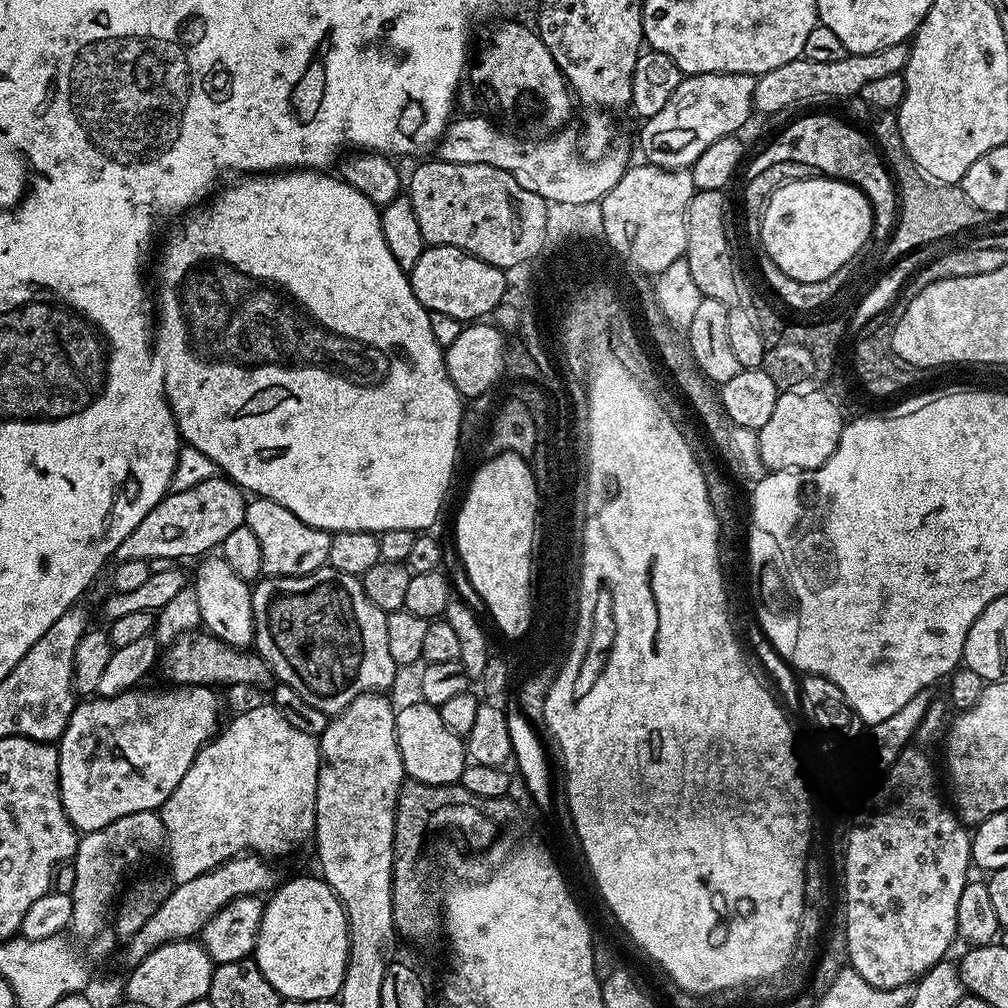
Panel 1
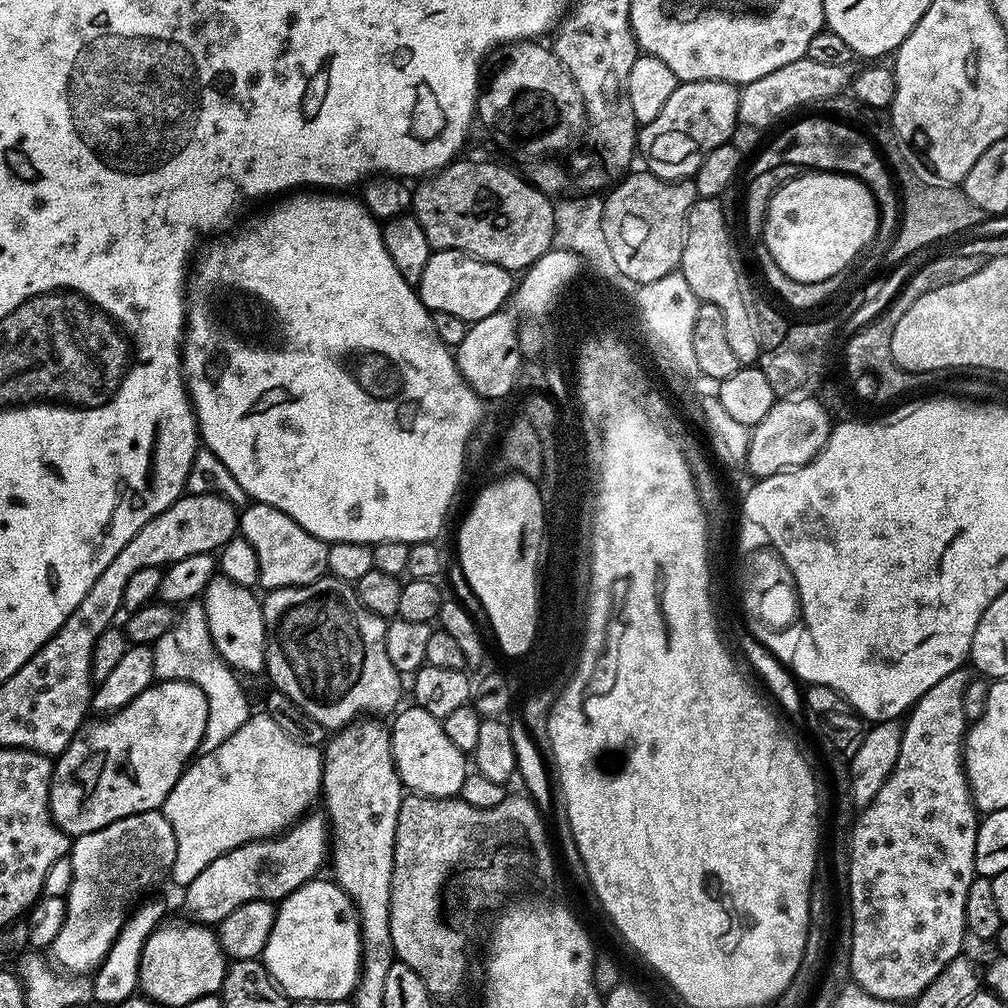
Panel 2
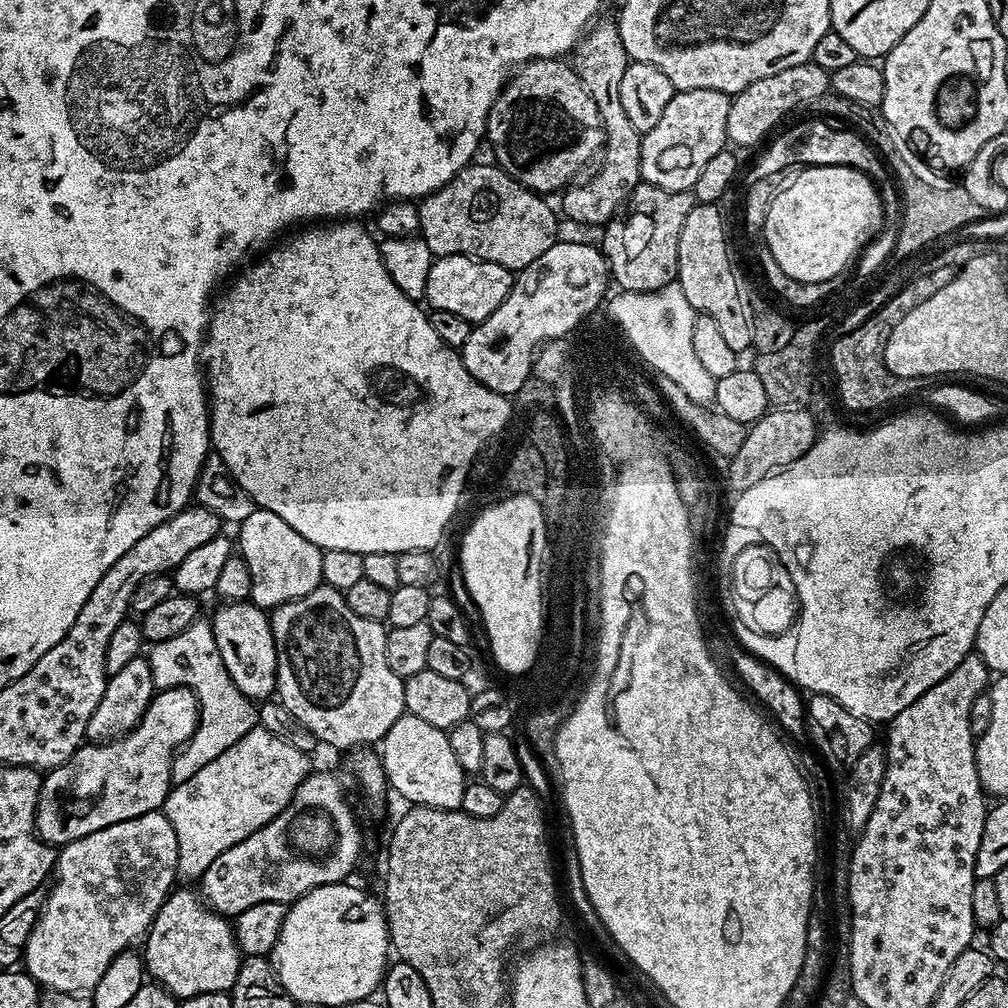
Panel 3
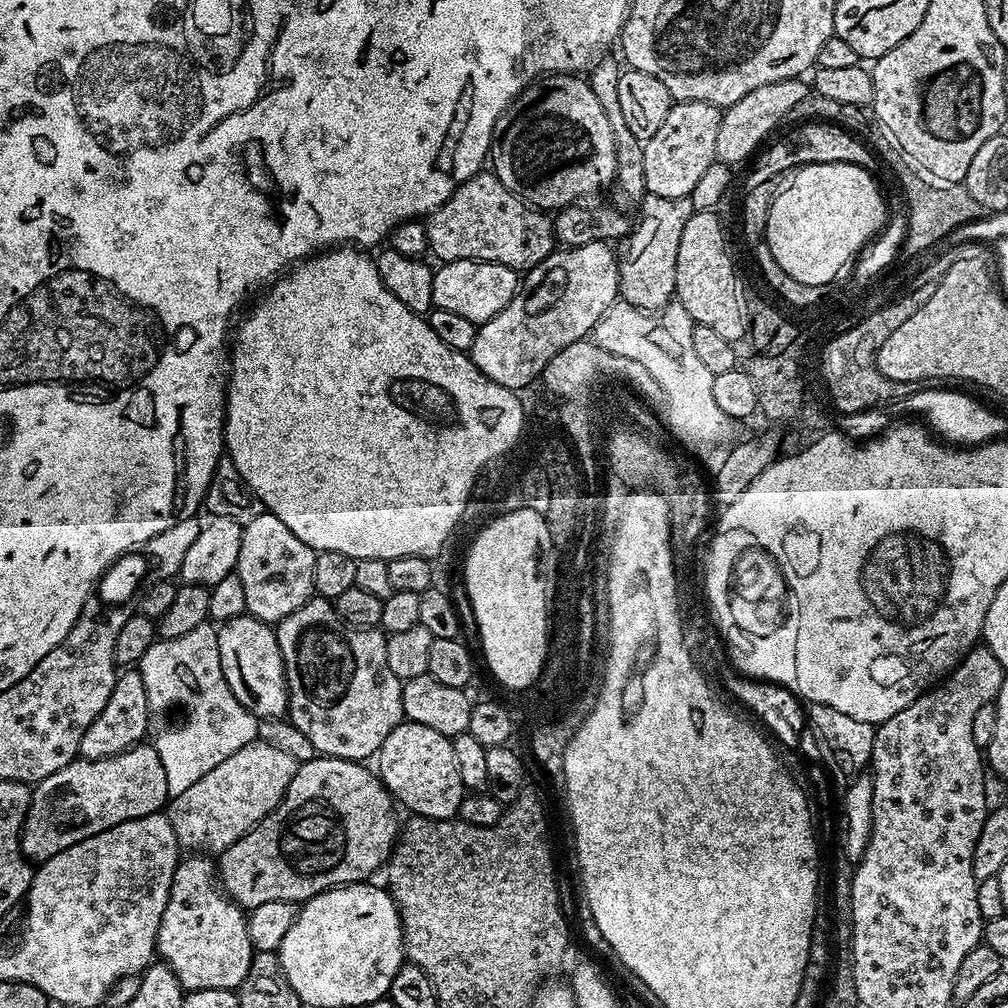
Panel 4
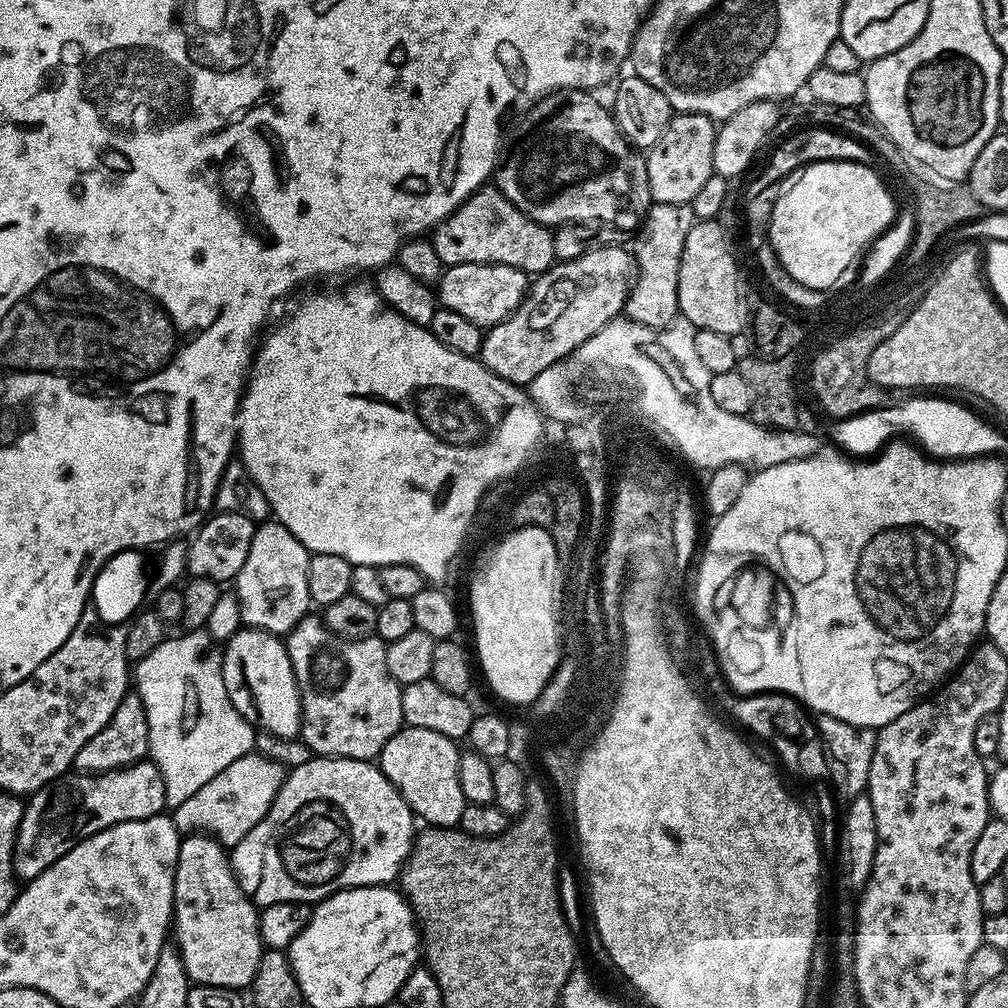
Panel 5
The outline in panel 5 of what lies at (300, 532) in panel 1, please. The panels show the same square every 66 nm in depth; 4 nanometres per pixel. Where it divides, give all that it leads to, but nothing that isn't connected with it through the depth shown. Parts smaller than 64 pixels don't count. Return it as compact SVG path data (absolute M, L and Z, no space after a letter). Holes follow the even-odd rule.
M260 522L255 525L253 541L246 562L234 579L234 595L240 603L240 619L249 628L273 632L283 637L302 617L309 615L312 599L306 583L309 551L286 526L279 522Z

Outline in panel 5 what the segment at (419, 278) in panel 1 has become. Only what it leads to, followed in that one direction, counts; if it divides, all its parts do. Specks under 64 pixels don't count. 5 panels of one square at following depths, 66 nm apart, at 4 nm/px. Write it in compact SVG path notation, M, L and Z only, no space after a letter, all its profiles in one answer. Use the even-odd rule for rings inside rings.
M450 264L445 267L440 275L438 285L438 300L441 305L458 314L470 318L482 330L493 328L498 322L502 322L524 300L524 293L530 287L529 273L518 270L514 266L502 266L501 264Z

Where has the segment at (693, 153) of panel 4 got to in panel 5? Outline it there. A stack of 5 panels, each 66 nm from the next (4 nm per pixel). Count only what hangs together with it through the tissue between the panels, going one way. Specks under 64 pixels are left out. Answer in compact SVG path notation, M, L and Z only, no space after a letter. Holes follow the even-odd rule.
M681 112L662 130L662 138L647 149L648 177L650 178L651 199L658 204L691 204L694 194L711 176L714 162L714 142L717 125L709 116Z

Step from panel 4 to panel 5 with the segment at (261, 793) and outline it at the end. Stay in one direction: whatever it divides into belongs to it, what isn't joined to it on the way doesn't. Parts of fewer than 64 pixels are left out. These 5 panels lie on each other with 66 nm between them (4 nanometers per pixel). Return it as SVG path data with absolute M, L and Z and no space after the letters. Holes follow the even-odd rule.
M253 750L238 758L238 762L230 762L222 774L210 778L210 782L206 782L206 786L192 797L186 798L186 802L175 805L172 821L182 834L213 836L220 844L235 846L242 842L244 835L254 830L254 826L258 826L258 822L262 822L262 818L266 818L278 790L284 785L285 775L283 764Z

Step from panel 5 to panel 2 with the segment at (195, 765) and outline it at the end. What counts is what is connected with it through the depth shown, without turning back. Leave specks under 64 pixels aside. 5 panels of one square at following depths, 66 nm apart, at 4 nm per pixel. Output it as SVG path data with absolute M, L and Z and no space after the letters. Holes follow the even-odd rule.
M189 602L185 603L179 609L176 621L172 624L172 629L152 648L154 654L154 670L156 671L156 680L185 680L202 690L208 699L208 721L206 722L206 734L202 743L203 751L209 752L238 726L242 726L248 721L250 709L248 709L248 696L244 693L244 688L240 685L241 677L229 668L218 654L214 642L210 638L210 626L206 622L206 610L203 603Z

